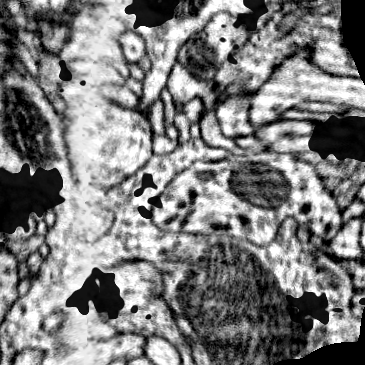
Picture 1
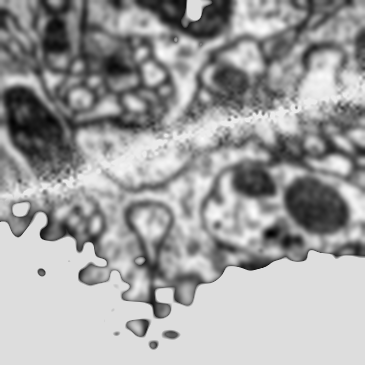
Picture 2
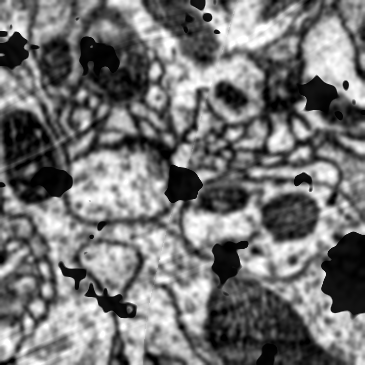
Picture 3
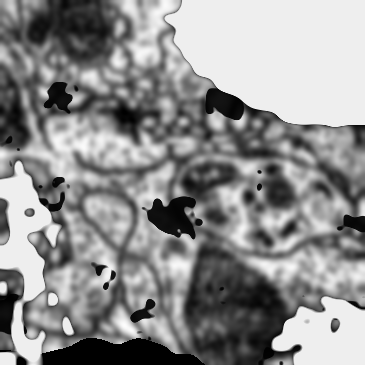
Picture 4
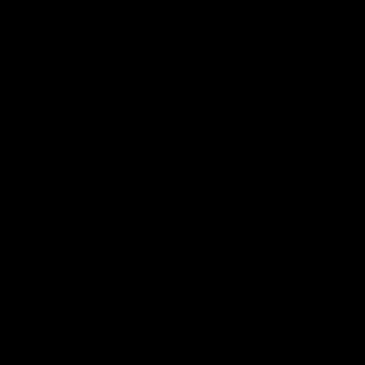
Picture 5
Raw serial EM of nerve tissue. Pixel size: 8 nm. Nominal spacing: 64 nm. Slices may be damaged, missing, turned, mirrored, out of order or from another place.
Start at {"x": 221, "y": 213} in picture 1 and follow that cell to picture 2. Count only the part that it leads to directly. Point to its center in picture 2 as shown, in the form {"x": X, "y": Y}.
{"x": 297, "y": 215}

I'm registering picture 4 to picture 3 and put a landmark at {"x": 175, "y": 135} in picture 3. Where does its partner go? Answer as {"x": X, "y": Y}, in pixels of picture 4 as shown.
{"x": 141, "y": 87}

